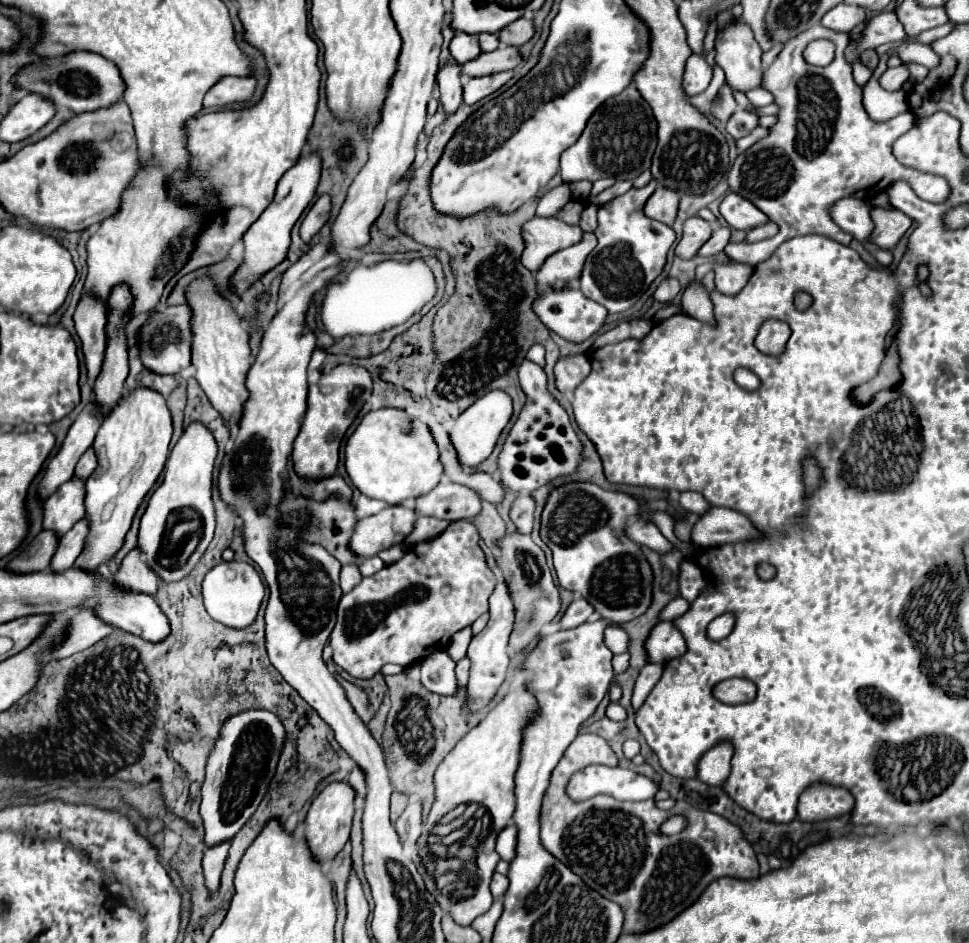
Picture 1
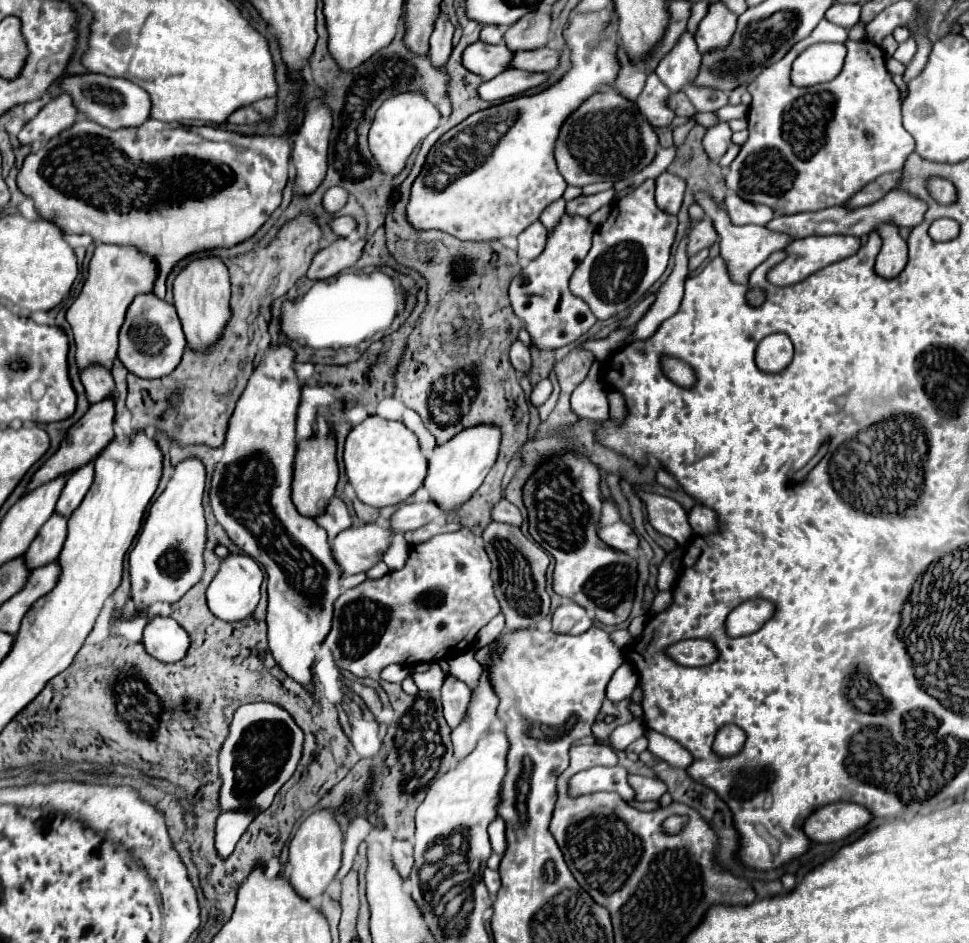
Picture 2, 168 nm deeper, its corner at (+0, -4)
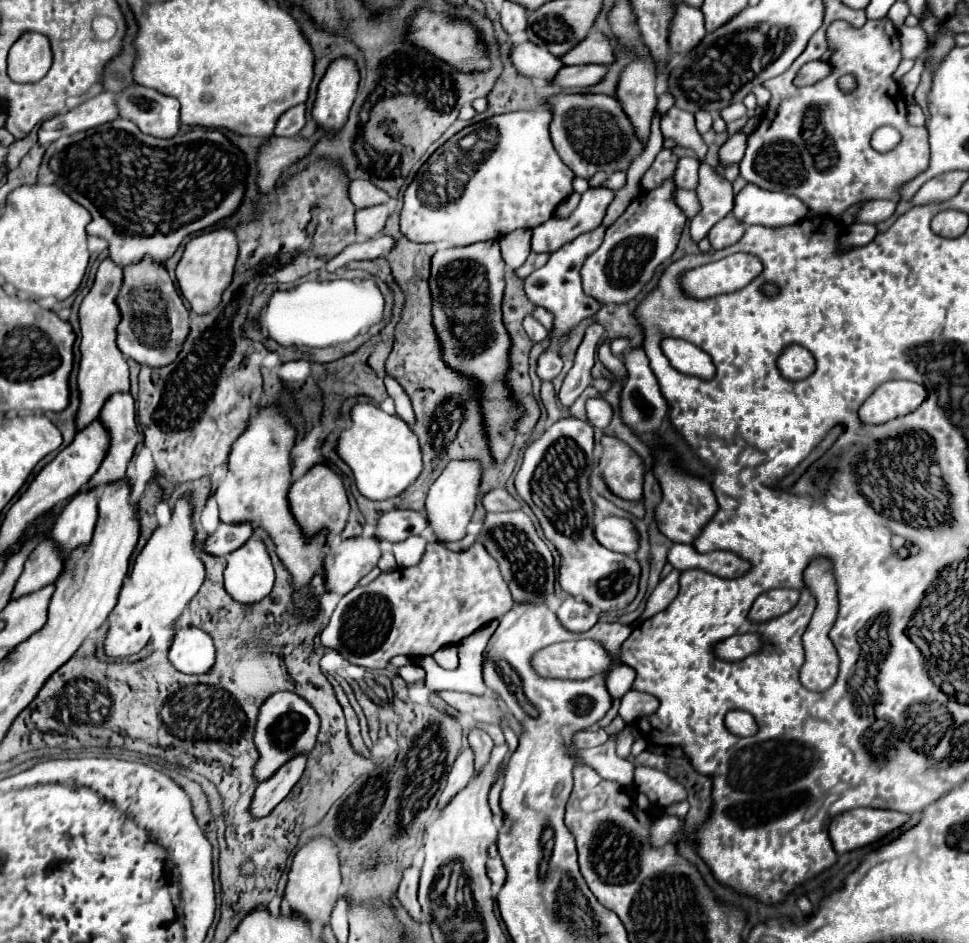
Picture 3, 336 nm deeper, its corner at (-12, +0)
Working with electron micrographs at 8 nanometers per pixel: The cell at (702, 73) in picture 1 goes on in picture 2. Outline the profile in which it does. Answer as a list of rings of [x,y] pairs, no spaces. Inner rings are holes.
[[[683,32],[683,36],[679,36],[679,44],[675,44],[675,48],[663,56],[655,72],[671,92],[679,92],[691,84],[695,72],[699,70],[699,64],[701,52],[697,50],[693,36],[689,32]]]

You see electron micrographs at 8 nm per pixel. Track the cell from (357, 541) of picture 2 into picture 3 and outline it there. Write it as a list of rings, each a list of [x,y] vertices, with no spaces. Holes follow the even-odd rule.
[[[355,536],[331,544],[325,564],[327,564],[327,588],[329,592],[347,594],[355,584],[369,574],[381,558],[381,540],[375,536]]]

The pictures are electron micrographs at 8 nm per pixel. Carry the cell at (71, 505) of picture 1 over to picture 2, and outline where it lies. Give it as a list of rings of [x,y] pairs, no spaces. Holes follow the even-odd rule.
[[[53,514],[43,524],[37,538],[31,542],[29,550],[23,556],[25,564],[27,564],[27,570],[31,572],[35,568],[47,566],[49,562],[55,562],[61,548],[63,548],[65,536],[67,536],[67,520],[59,514]]]

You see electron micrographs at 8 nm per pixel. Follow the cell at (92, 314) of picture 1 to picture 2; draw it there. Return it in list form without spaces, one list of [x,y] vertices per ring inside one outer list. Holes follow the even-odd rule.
[[[91,366],[83,370],[81,382],[85,386],[85,394],[89,404],[97,404],[99,400],[107,400],[107,396],[115,396],[115,382],[107,368]]]

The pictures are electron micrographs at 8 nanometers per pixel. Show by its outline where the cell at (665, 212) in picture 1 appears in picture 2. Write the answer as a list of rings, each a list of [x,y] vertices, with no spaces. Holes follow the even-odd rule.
[[[663,172],[657,178],[657,206],[669,214],[677,214],[683,202],[683,194],[685,194],[685,180],[671,174],[671,172]]]

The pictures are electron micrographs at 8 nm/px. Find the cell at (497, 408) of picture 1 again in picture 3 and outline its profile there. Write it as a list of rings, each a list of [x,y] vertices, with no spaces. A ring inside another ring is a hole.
[[[451,460],[441,476],[433,482],[427,494],[427,516],[433,524],[433,534],[437,540],[461,540],[467,534],[467,524],[475,510],[475,500],[479,494],[479,480],[483,476],[483,466],[479,460]]]

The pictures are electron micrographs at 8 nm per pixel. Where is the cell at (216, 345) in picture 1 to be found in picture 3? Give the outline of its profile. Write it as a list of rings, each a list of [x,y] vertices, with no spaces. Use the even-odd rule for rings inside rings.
[[[225,228],[213,230],[193,238],[185,246],[185,254],[177,264],[177,282],[183,296],[191,304],[193,316],[207,316],[221,304],[223,292],[229,288],[233,280],[235,262],[237,262],[237,238],[233,230],[225,230]]]

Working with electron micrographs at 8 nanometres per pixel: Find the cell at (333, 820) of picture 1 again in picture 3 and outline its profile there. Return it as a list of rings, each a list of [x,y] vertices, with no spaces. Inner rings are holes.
[[[315,836],[307,842],[293,858],[289,870],[289,882],[285,890],[285,900],[291,910],[303,914],[307,920],[321,918],[329,922],[329,914],[341,896],[341,862],[339,862],[339,848],[329,836]]]

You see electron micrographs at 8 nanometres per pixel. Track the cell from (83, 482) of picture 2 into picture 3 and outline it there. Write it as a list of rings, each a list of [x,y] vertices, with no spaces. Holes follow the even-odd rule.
[[[85,484],[63,506],[51,530],[51,538],[57,540],[57,544],[63,548],[63,558],[67,558],[67,554],[79,544],[87,544],[91,540],[97,522],[97,492],[99,488]]]

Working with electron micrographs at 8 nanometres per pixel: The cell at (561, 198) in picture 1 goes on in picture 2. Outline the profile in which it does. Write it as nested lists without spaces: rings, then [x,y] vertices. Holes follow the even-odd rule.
[[[563,216],[553,234],[547,238],[547,246],[541,252],[539,258],[529,262],[515,280],[511,280],[509,288],[509,300],[513,306],[513,312],[523,318],[527,324],[527,332],[531,334],[531,344],[537,350],[557,350],[561,346],[567,346],[569,342],[583,336],[597,318],[593,316],[591,308],[569,290],[569,278],[581,262],[589,248],[591,248],[591,236],[595,228],[591,222],[587,222],[581,216]]]

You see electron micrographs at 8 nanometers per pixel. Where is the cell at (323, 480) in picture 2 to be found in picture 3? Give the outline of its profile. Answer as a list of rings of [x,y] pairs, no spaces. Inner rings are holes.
[[[315,464],[299,480],[295,480],[295,484],[289,490],[289,504],[293,516],[299,520],[301,528],[305,528],[305,532],[319,532],[319,528],[329,528],[331,532],[329,540],[331,536],[343,530],[349,516],[349,502],[347,502],[343,478],[327,464]]]

